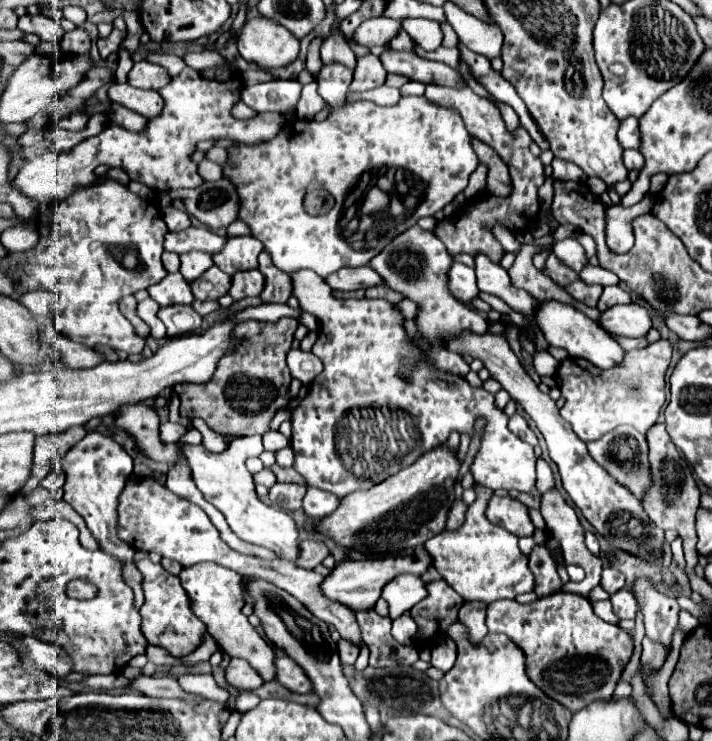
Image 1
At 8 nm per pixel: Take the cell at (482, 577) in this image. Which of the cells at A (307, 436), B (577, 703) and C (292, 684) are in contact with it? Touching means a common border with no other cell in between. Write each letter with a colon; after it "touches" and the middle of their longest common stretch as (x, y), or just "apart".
A: touches (485, 485)
B: touches (502, 599)
C: apart

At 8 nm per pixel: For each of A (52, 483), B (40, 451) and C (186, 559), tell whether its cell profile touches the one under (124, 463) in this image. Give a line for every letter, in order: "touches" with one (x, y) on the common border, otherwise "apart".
A: touches (64, 475)
B: touches (71, 447)
C: touches (118, 521)

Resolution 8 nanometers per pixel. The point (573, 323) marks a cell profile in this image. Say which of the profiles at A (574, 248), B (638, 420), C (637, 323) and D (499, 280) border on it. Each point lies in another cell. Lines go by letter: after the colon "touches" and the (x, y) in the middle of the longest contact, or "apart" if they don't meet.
A: apart
B: touches (597, 366)
C: touches (603, 327)
D: touches (536, 311)

